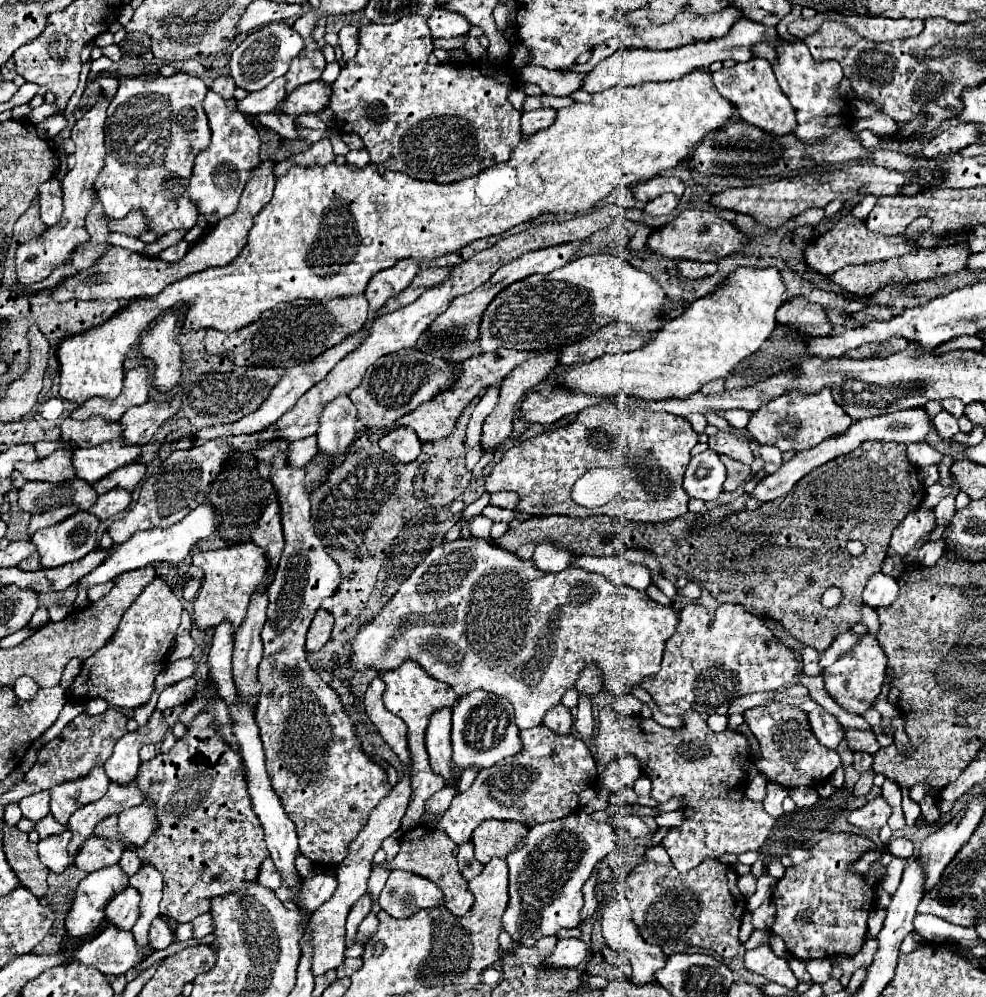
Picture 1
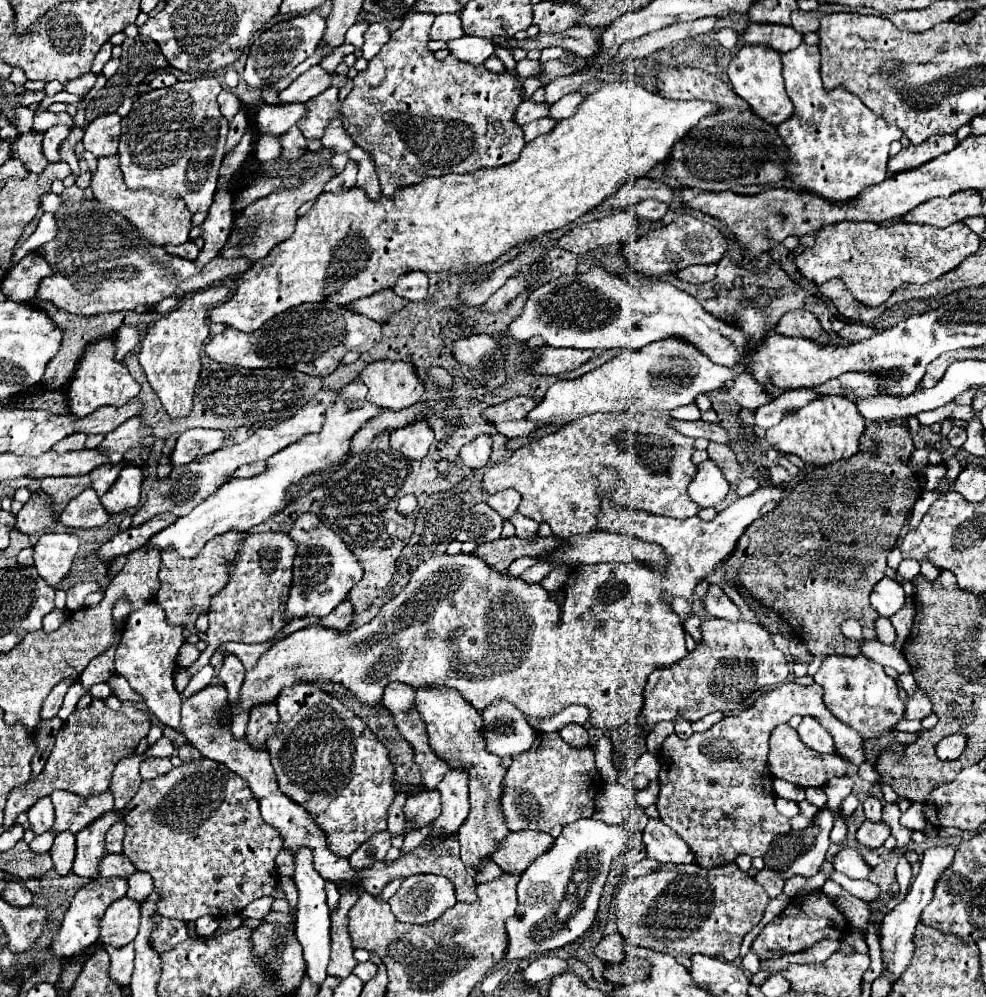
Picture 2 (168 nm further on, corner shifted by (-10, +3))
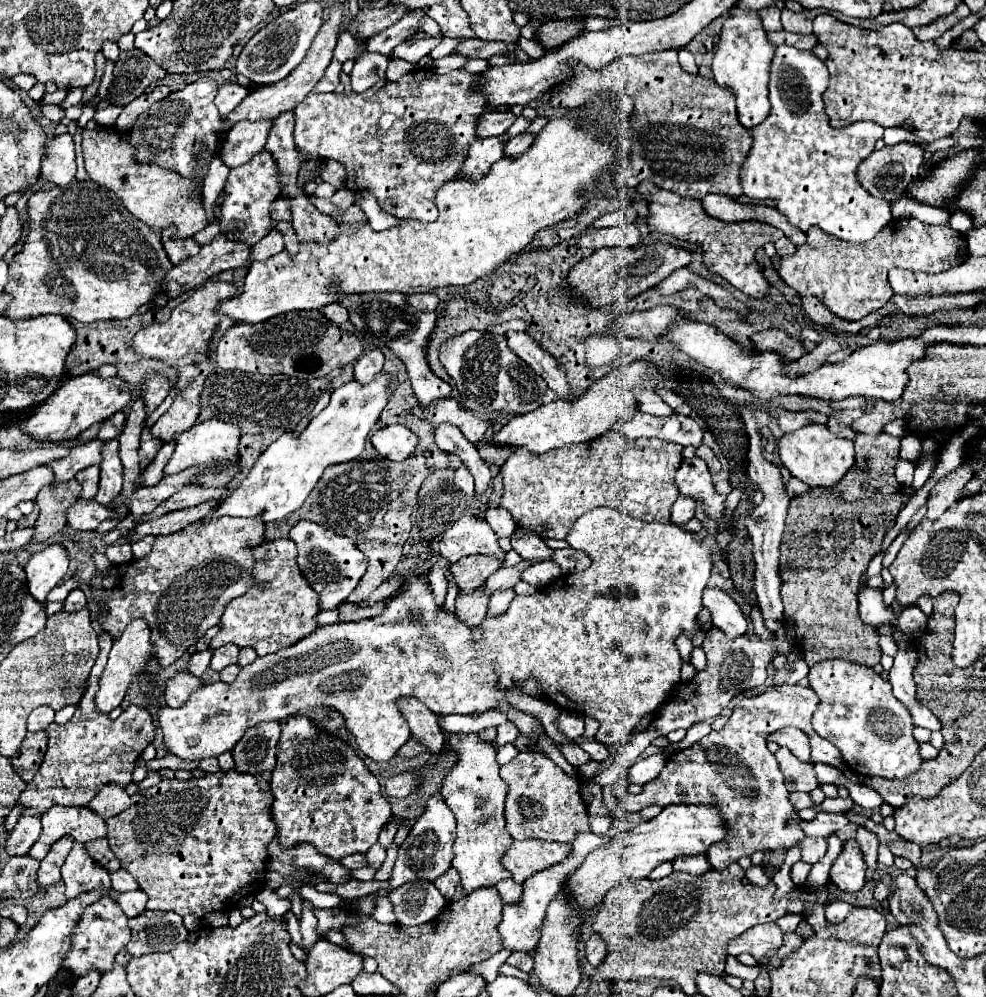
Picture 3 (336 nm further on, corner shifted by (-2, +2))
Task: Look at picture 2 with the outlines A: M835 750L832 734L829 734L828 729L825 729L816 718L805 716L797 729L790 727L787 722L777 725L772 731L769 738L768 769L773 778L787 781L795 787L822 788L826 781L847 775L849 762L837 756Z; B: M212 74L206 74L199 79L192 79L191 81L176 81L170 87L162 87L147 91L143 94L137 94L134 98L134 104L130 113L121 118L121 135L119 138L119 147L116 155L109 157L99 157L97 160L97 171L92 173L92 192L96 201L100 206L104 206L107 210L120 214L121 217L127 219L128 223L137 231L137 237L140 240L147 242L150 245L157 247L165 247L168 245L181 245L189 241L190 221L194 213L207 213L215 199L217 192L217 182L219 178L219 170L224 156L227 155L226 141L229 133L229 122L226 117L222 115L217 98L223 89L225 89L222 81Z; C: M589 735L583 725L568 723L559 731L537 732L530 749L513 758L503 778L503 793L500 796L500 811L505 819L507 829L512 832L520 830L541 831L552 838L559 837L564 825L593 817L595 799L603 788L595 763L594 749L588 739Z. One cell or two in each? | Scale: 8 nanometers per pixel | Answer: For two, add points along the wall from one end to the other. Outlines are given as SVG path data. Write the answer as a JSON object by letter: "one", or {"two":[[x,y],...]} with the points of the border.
{"A":{"two":[[797,729],[799,737],[810,748],[819,752],[834,752]]},"B":{"two":[[117,153],[122,178],[129,188],[179,195],[192,214]]},"C":{"two":[[559,731],[559,734],[572,746],[577,748],[590,746]]}}

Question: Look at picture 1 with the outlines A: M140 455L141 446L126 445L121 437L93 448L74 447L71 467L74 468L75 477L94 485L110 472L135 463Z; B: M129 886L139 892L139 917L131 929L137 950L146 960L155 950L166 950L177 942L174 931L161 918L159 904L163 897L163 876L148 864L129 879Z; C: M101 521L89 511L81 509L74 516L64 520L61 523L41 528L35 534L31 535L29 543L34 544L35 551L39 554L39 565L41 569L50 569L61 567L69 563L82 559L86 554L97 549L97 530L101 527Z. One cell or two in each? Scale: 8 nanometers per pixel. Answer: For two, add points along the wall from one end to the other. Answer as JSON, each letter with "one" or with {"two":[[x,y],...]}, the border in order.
{"A":"one","B":{"two":[[159,915],[151,922],[148,931],[148,942],[154,951]]},"C":"one"}

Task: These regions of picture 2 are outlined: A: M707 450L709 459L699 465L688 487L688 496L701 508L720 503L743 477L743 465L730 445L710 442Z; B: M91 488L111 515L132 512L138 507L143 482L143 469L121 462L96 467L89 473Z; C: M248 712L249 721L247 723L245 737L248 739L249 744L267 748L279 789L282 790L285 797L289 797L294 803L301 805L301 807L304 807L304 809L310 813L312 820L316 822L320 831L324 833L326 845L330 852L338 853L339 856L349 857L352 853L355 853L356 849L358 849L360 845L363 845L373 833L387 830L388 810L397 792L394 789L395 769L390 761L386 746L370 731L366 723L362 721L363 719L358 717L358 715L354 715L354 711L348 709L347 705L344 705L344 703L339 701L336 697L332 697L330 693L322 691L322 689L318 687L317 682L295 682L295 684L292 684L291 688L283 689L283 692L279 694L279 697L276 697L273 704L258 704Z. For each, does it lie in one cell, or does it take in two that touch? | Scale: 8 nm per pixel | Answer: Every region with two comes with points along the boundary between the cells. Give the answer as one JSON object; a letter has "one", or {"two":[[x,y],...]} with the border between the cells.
{"A":{"two":[[709,459],[711,458],[719,466],[723,475],[732,486]]},"B":{"two":[[126,463],[114,482],[99,496]]},"C":{"two":[[274,702],[278,714],[278,722],[275,725],[274,732],[266,740],[267,747]]}}

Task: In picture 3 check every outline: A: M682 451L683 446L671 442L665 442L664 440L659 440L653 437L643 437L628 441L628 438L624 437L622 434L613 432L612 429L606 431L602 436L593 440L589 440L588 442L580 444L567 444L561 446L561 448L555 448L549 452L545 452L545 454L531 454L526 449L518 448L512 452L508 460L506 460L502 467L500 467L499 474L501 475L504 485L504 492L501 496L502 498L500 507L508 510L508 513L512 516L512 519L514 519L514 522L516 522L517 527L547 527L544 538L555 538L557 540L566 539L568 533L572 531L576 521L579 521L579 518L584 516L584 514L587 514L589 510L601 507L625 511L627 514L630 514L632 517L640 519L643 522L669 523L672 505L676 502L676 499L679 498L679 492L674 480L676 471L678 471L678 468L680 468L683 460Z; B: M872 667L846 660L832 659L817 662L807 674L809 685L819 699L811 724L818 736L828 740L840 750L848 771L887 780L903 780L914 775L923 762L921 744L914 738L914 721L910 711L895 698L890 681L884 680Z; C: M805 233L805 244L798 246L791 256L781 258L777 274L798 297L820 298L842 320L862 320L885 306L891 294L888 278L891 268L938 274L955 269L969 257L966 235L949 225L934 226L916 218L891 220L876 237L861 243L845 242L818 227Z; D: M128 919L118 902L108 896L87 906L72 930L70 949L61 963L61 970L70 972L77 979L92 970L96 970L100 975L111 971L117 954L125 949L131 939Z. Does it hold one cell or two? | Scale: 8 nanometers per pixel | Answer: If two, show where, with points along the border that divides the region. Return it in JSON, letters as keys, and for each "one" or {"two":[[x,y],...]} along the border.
{"A":"one","B":"one","C":"one","D":"one"}

